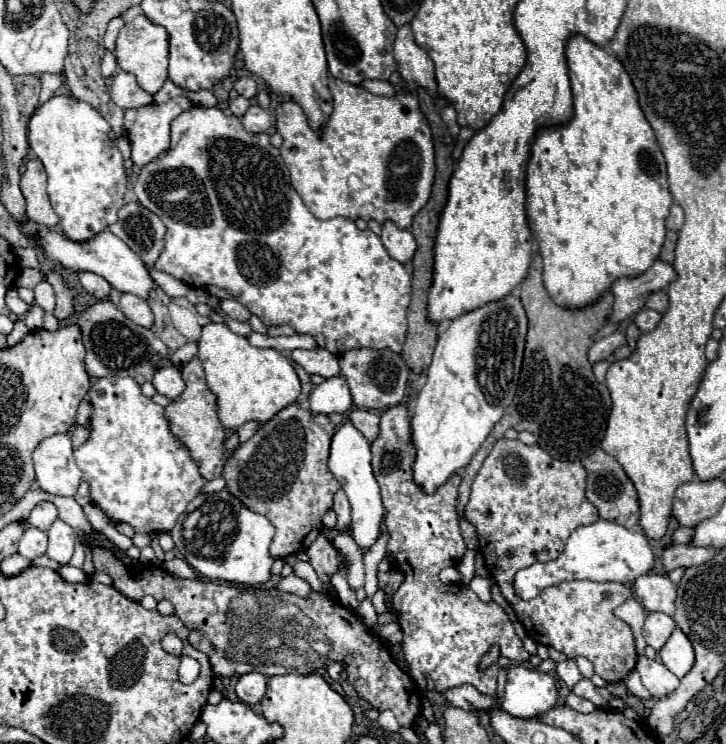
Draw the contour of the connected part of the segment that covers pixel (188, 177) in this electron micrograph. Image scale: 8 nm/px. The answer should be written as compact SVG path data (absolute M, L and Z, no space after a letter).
M192 107L192 109L184 111L184 113L180 113L180 117L176 117L172 121L170 149L166 153L162 153L160 157L152 159L148 165L144 165L140 169L138 179L134 183L134 193L138 197L138 203L144 205L146 209L150 209L152 213L156 213L162 219L162 223L166 225L164 251L160 253L160 257L156 259L156 265L154 265L158 271L164 271L164 273L180 279L188 287L202 287L202 285L224 287L242 305L246 305L250 309L250 313L258 315L260 321L266 327L270 327L270 325L290 325L296 333L312 335L316 339L318 347L328 349L334 355L340 355L350 341L356 347L368 347L368 349L378 349L378 351L390 349L394 353L402 351L404 337L406 337L406 307L410 303L410 275L408 275L408 271L404 269L402 263L398 263L396 259L392 259L388 255L388 251L386 251L384 243L380 241L380 237L376 233L372 233L370 229L358 229L354 225L354 221L348 219L348 217L332 217L332 219L326 219L326 221L316 219L306 209L306 205L302 203L302 199L294 191L294 187L290 185L288 167L282 161L280 151L270 143L268 133L258 133L258 135L246 133L236 115L224 115L218 107L210 107L210 109Z

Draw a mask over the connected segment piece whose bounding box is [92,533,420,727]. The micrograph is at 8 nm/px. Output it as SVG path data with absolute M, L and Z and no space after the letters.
M320 533L306 549L306 555L320 581L330 589L328 593L312 591L308 597L296 597L294 593L282 593L276 589L246 589L204 579L178 579L162 569L148 569L142 575L132 577L110 551L94 549L92 555L96 571L108 573L114 587L128 599L140 601L144 595L152 595L156 601L168 599L174 605L176 615L190 629L190 645L210 655L216 677L240 677L250 671L268 677L314 673L318 669L316 659L320 639L326 639L330 645L330 651L326 653L328 661L346 665L350 671L348 681L356 689L358 697L366 699L376 711L390 709L400 727L414 725L414 719L420 713L420 699L412 679L394 662L386 645L372 633L372 629L368 629L356 613L342 607L332 595L334 587L330 585L330 575L338 571L338 553L324 533Z

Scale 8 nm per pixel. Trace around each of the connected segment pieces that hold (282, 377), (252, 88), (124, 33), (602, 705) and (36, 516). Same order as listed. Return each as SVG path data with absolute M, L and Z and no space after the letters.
M208 323L202 327L198 359L204 365L208 387L218 397L218 417L226 429L238 429L248 421L266 423L300 395L300 379L280 351L254 347L224 323Z
M250 75L240 77L240 79L234 83L234 89L236 89L236 91L242 95L242 97L252 99L252 97L256 95L256 81L254 81Z
M138 15L120 29L114 53L118 57L118 67L126 73L132 73L138 85L150 95L154 95L168 79L168 33L162 25L150 23L144 15Z
M580 679L574 687L572 687L572 693L576 693L578 697L584 697L588 701L592 701L598 709L608 709L608 701L598 693L598 689L592 685L590 679Z
M44 501L44 503L38 503L38 505L32 509L32 513L28 515L26 521L28 521L32 527L38 527L38 529L42 529L42 531L48 531L48 527L50 527L56 519L58 519L58 509L56 509L56 505L50 503L50 501Z

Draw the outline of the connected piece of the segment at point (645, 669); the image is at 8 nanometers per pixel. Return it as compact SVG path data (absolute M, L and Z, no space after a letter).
M642 655L638 659L636 671L642 677L642 685L656 699L666 697L668 693L672 693L680 685L680 679L674 673L670 673L668 669L664 669L664 665L658 659L648 659L648 657Z

